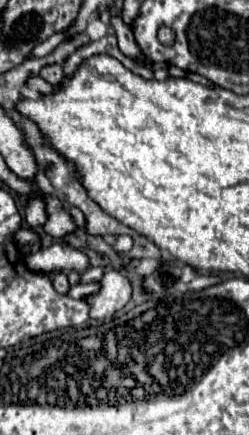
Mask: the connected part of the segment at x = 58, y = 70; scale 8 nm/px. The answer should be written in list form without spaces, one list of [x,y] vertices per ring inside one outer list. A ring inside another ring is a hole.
[[[54,63],[54,65],[44,65],[44,67],[40,69],[40,77],[42,77],[42,79],[46,79],[48,83],[52,83],[52,85],[60,83],[60,81],[64,79],[62,65],[58,65],[58,63]]]

